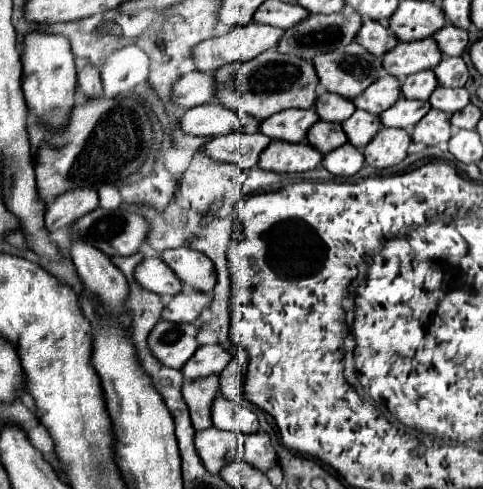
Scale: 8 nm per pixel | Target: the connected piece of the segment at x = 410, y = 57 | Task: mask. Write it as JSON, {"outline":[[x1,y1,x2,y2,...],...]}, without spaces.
{"outline":[[431,38,417,42,399,42,383,58,383,68,395,78,407,78,409,74,435,68,443,60,443,54]]}

